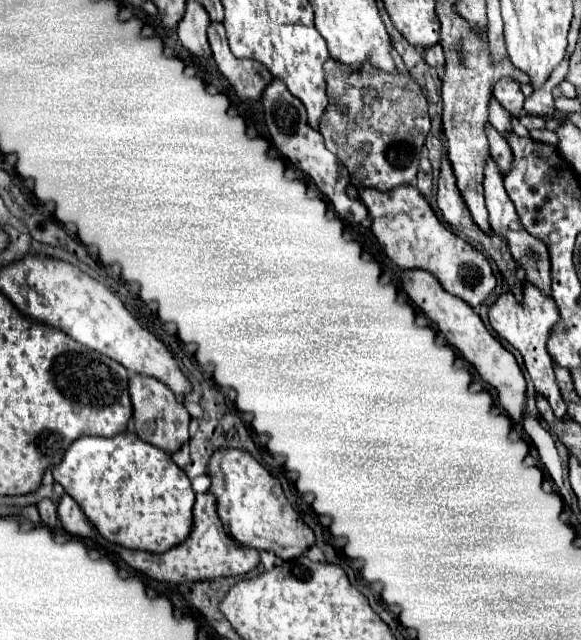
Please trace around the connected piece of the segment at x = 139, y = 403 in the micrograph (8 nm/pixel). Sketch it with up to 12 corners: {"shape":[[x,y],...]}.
{"shape":[[130,377],[136,435],[176,453],[190,415],[152,377]]}

